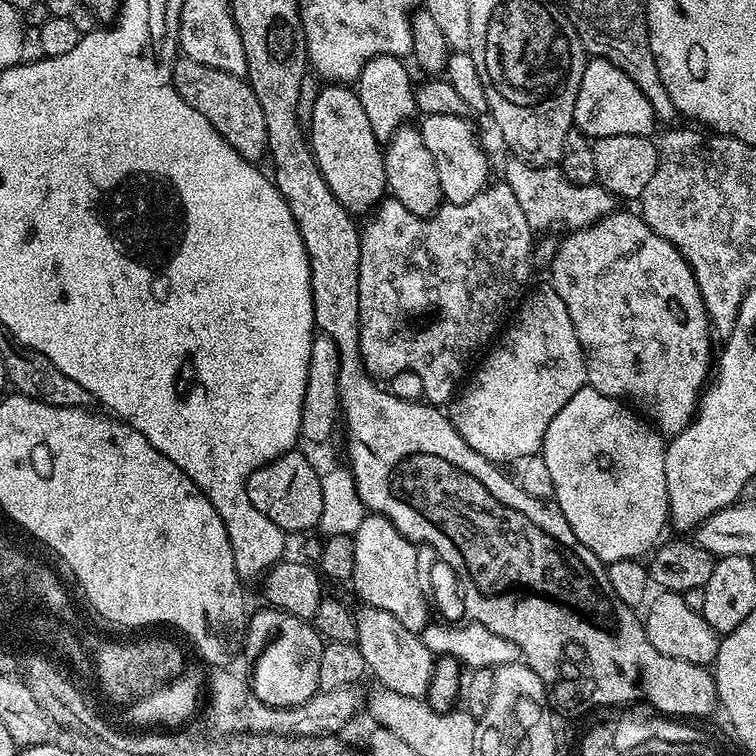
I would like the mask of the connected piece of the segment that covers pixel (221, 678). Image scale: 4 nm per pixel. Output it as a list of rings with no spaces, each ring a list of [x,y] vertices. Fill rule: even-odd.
[[[216,670],[211,673],[206,685],[206,706],[208,702],[208,720],[215,731],[220,734],[234,732],[255,732],[265,736],[326,736],[339,733],[352,720],[356,708],[355,691],[338,689],[334,691],[317,691],[310,701],[312,712],[307,707],[275,708],[266,706],[258,694],[254,694],[247,675],[232,680],[228,670]],[[216,672],[216,673],[214,673]]]

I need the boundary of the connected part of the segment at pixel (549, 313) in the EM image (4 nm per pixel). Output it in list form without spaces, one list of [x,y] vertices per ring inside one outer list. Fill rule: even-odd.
[[[551,286],[538,289],[533,296],[528,294],[523,297],[498,342],[491,345],[479,364],[480,369],[471,373],[470,379],[451,401],[450,419],[466,446],[478,450],[482,458],[497,466],[508,466],[518,458],[537,455],[544,447],[550,422],[554,422],[558,410],[562,410],[562,406],[566,406],[566,402],[570,402],[570,398],[585,387],[588,378],[584,351],[578,342],[578,334],[574,334],[574,322],[570,322],[570,314],[566,314],[566,302],[558,298]]]

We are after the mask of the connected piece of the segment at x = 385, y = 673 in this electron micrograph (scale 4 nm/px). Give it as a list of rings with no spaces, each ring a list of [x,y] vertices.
[[[363,605],[356,610],[355,643],[362,654],[365,669],[376,676],[381,687],[386,687],[406,697],[425,697],[432,683],[436,658],[423,644],[421,635],[403,626],[394,614],[378,607]]]

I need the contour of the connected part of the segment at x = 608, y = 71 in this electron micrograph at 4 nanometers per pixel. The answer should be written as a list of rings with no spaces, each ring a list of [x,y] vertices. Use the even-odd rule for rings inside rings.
[[[599,58],[589,59],[585,63],[582,82],[578,86],[578,98],[574,106],[574,124],[589,138],[613,136],[614,134],[634,134],[635,136],[651,137],[653,135],[652,131],[658,127],[656,115],[646,98],[646,94],[642,94],[640,87],[622,69],[611,64],[609,60]]]

